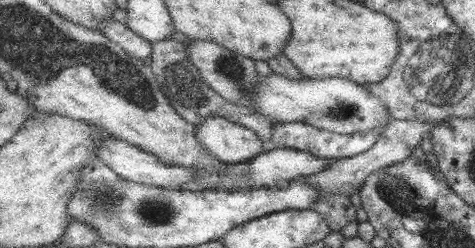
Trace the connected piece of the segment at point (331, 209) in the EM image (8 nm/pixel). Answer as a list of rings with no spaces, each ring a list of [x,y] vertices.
[[[391,118],[389,124],[385,127],[381,138],[375,143],[373,148],[362,152],[361,155],[340,159],[339,163],[323,170],[323,173],[315,173],[311,177],[298,178],[299,182],[311,184],[321,190],[321,199],[315,203],[313,211],[320,212],[323,218],[330,224],[331,231],[342,232],[349,224],[357,220],[357,207],[353,206],[347,190],[353,190],[353,187],[362,187],[371,174],[391,166],[395,166],[404,160],[413,157],[413,150],[421,146],[425,140],[425,134],[429,134],[438,126],[439,121],[413,120],[395,120]]]

